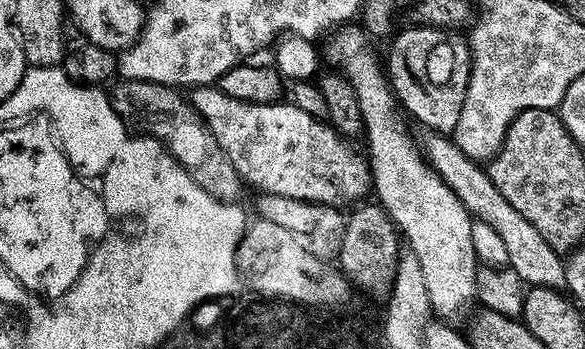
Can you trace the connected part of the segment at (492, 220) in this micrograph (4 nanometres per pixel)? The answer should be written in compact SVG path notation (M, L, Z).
M428 134L425 137L422 152L428 163L444 179L446 186L450 186L450 190L460 199L469 216L486 222L486 226L494 226L506 246L507 267L510 271L525 285L563 289L565 261L561 253L555 252L550 242L546 242L546 238L542 238L542 234L538 234L538 230L534 230L534 226L530 226L530 222L526 222L526 218L522 218L522 214L518 214L518 210L514 210L514 206L510 206L510 202L506 202L502 194L498 194L487 171L477 161L462 154L455 141L447 135Z

